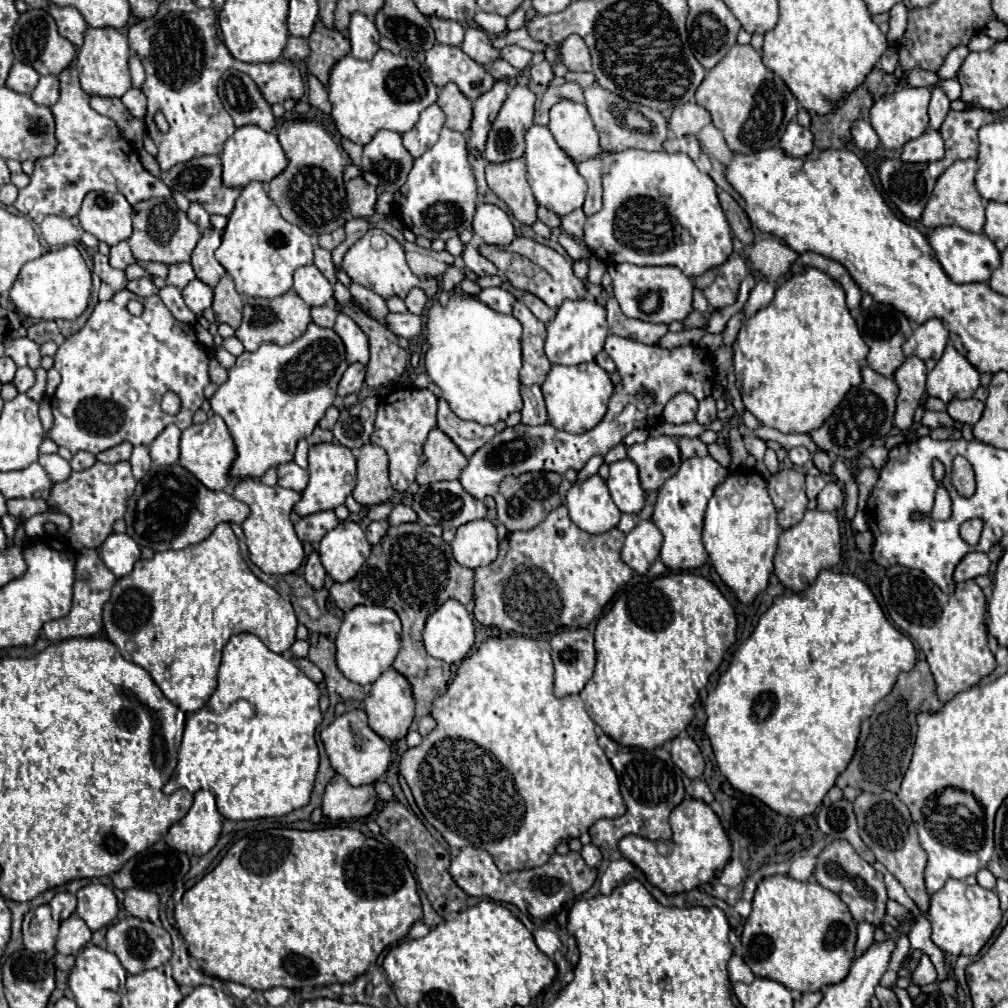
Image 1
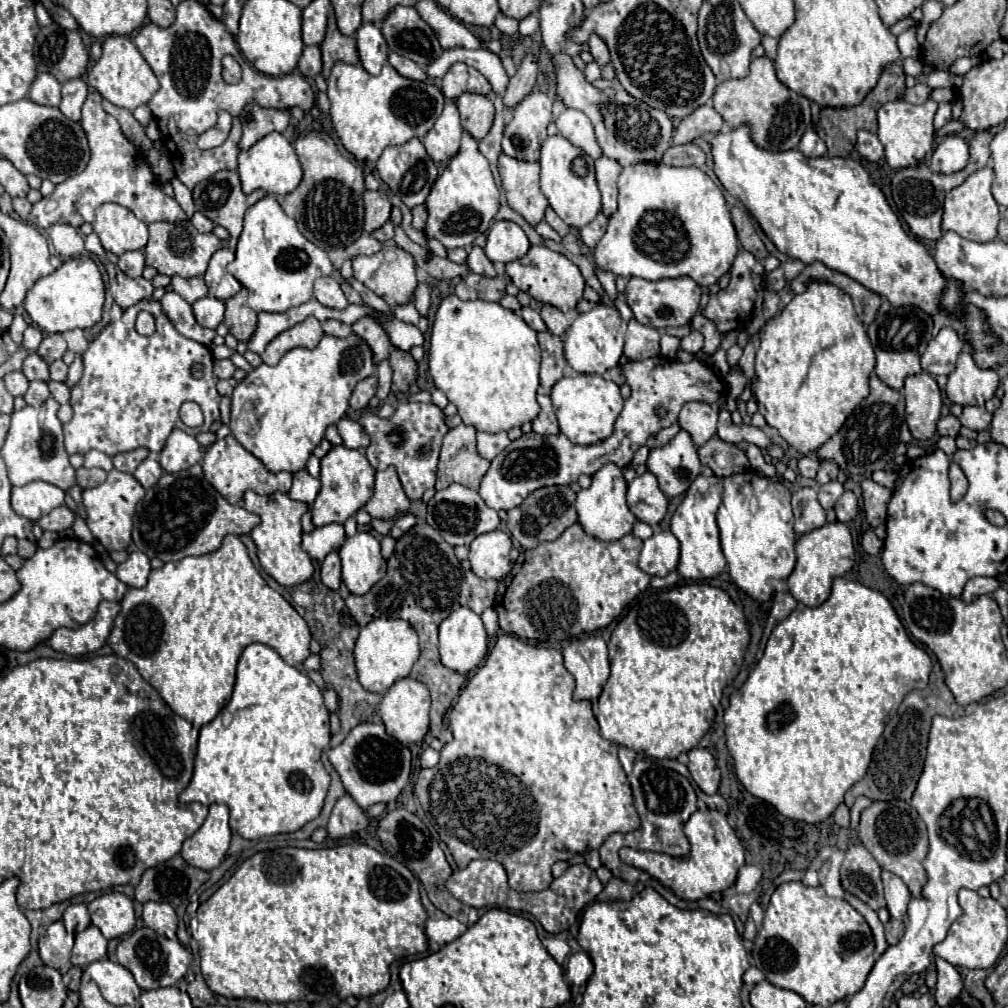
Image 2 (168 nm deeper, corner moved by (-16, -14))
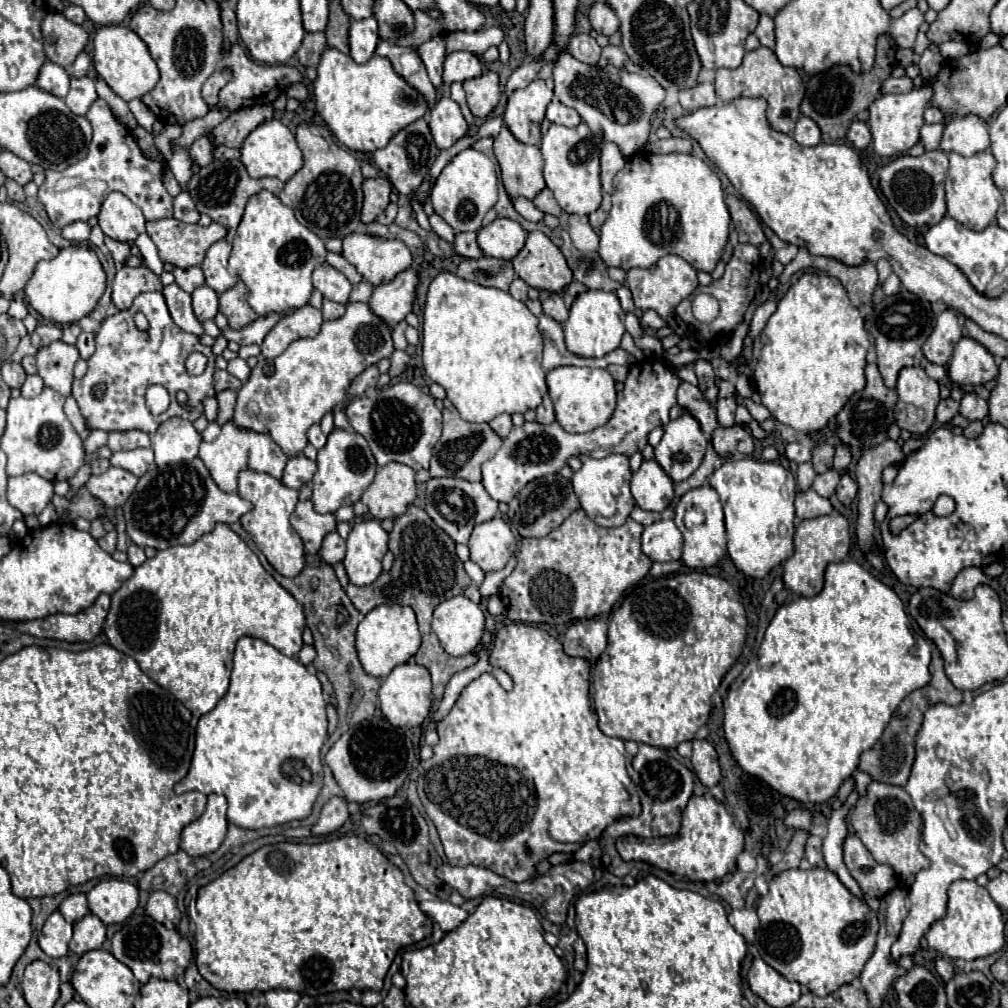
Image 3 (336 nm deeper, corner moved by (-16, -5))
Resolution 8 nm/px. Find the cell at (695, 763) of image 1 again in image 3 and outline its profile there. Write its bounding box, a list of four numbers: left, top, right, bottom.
[692,741,720,787]

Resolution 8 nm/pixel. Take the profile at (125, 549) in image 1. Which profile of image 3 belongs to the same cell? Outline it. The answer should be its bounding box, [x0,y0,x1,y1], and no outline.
[128,543,146,567]

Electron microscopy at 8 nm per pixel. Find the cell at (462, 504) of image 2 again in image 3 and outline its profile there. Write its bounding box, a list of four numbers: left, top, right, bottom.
[424,477,498,543]

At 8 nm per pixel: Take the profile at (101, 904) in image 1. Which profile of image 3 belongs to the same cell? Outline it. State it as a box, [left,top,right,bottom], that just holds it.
[88,879,138,923]

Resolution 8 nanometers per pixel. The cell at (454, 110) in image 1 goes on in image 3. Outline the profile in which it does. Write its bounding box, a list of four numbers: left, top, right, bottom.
[464,71,500,119]

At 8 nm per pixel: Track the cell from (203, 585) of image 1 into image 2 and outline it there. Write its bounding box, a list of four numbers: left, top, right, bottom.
[108,534,310,730]

